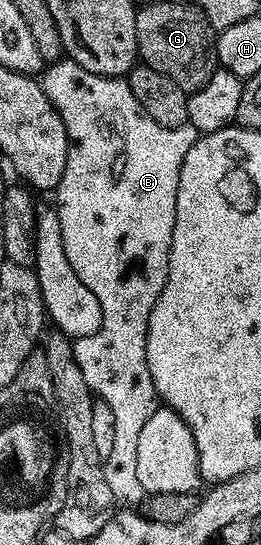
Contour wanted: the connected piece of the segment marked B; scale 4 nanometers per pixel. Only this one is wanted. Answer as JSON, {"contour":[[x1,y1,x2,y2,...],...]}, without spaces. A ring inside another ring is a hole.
{"contour":[[66,57,57,60,55,63,48,63,41,72,41,82,45,97,57,109,61,121,65,125,67,134,67,160,65,161,65,173,61,177,59,186,53,192,53,210,61,221,61,241,65,245,65,257,69,257,69,265,73,265,73,273,97,297,101,305,101,329,89,337,81,337,74,340,75,360,81,367,81,377,85,377,85,385,93,392,96,400,102,401,113,409,113,450,109,452,109,457,103,461,103,472,105,473,105,482,109,485,109,493,113,493,116,504,124,508,131,509,136,505,142,504,145,499,145,492,141,481,137,478,137,441,141,437,141,429,145,429,145,421,153,417,157,406,157,396,153,377,149,377,149,365,145,357,145,337,149,329,149,317,153,313,153,305,157,305,157,297,161,297,161,289,165,289,167,280,167,270,169,269,169,249,173,241,173,225,177,221,177,181,181,177,181,161,185,161,185,153,193,149,193,145,198,141,201,132,199,132,192,123,183,123,180,127,162,127,137,105,137,97,133,97,133,89,129,89,126,78,112,77,110,75,98,75,89,73,89,69,81,69,73,60]]}

